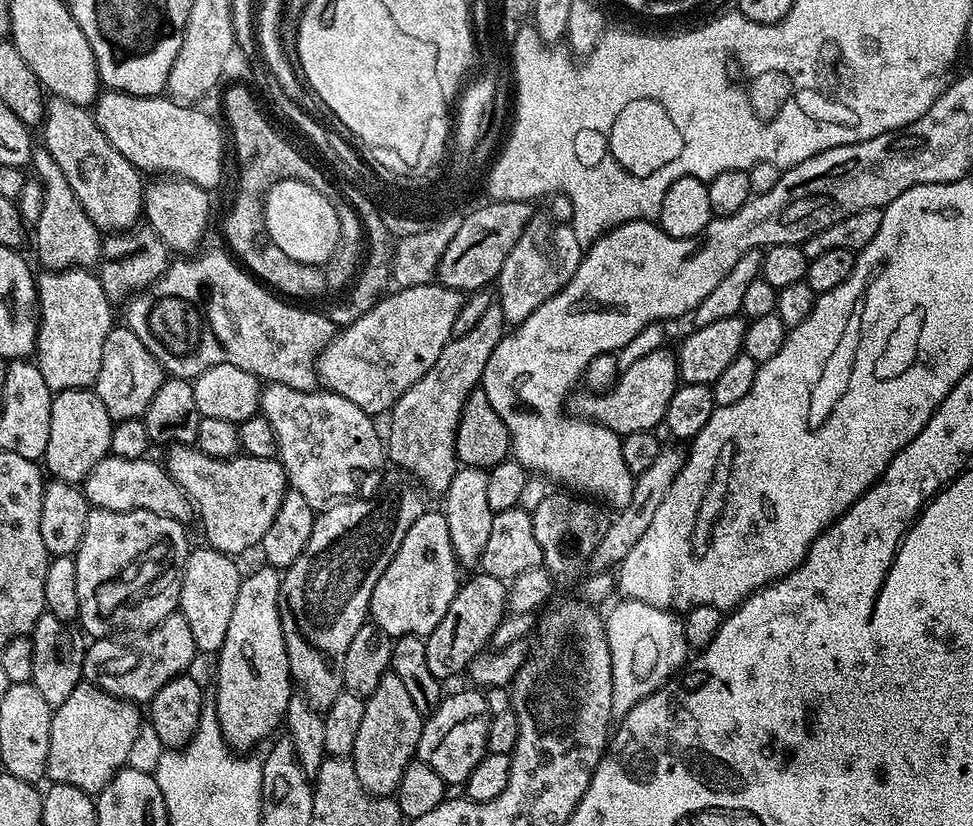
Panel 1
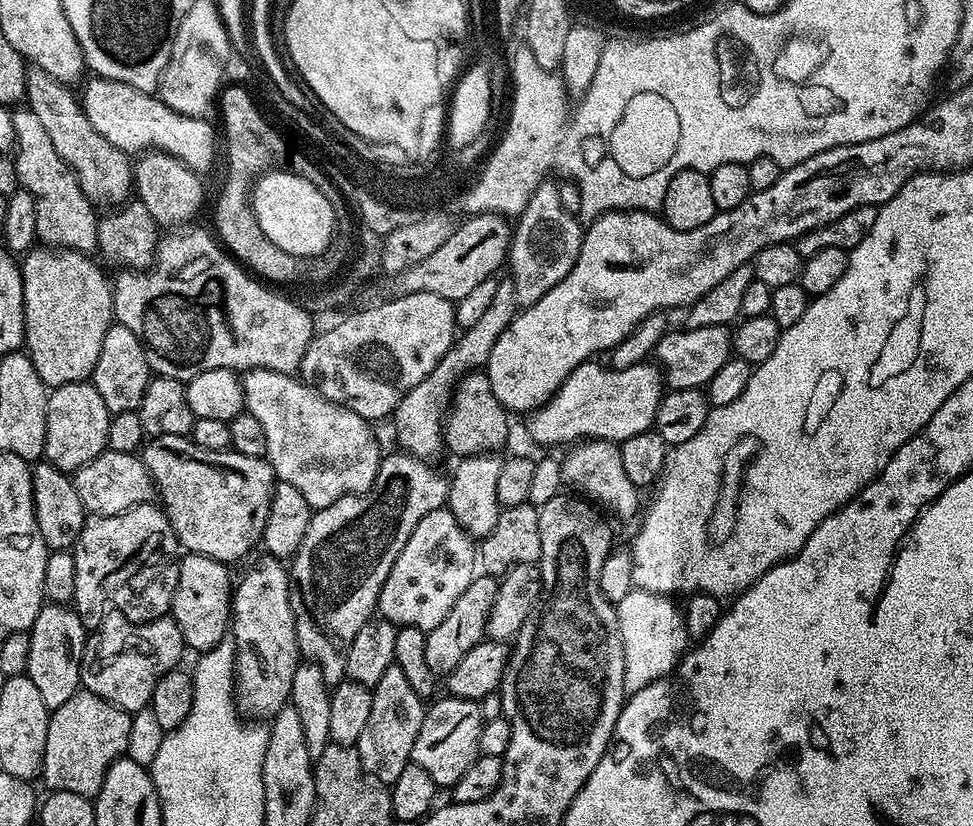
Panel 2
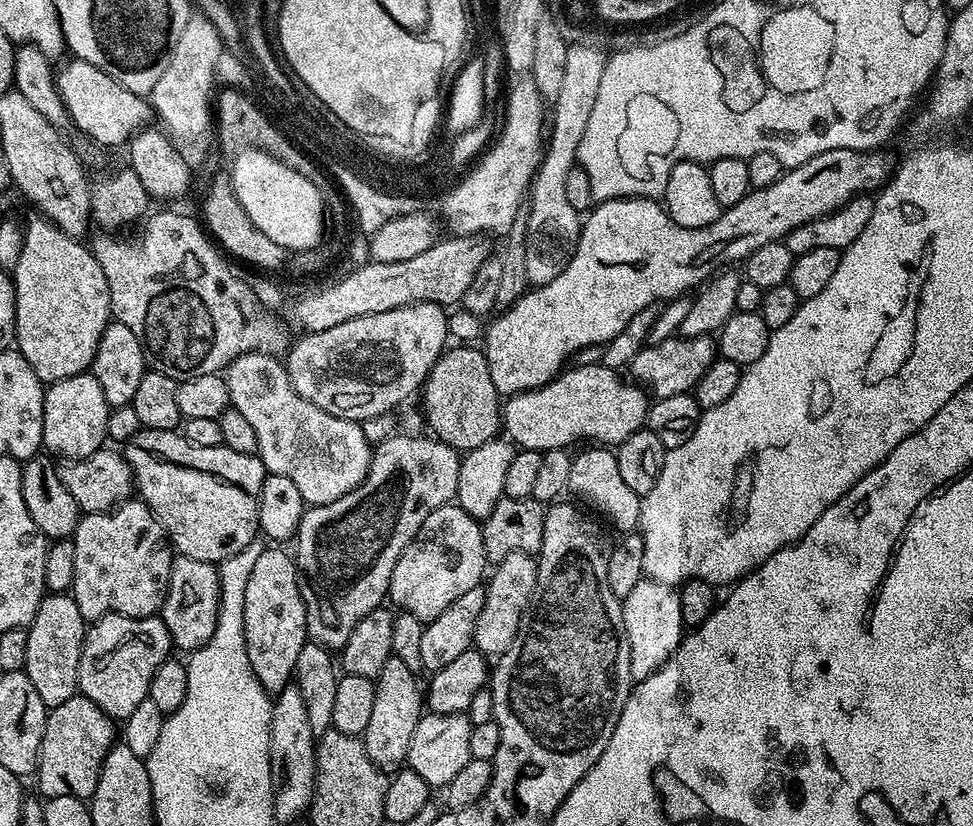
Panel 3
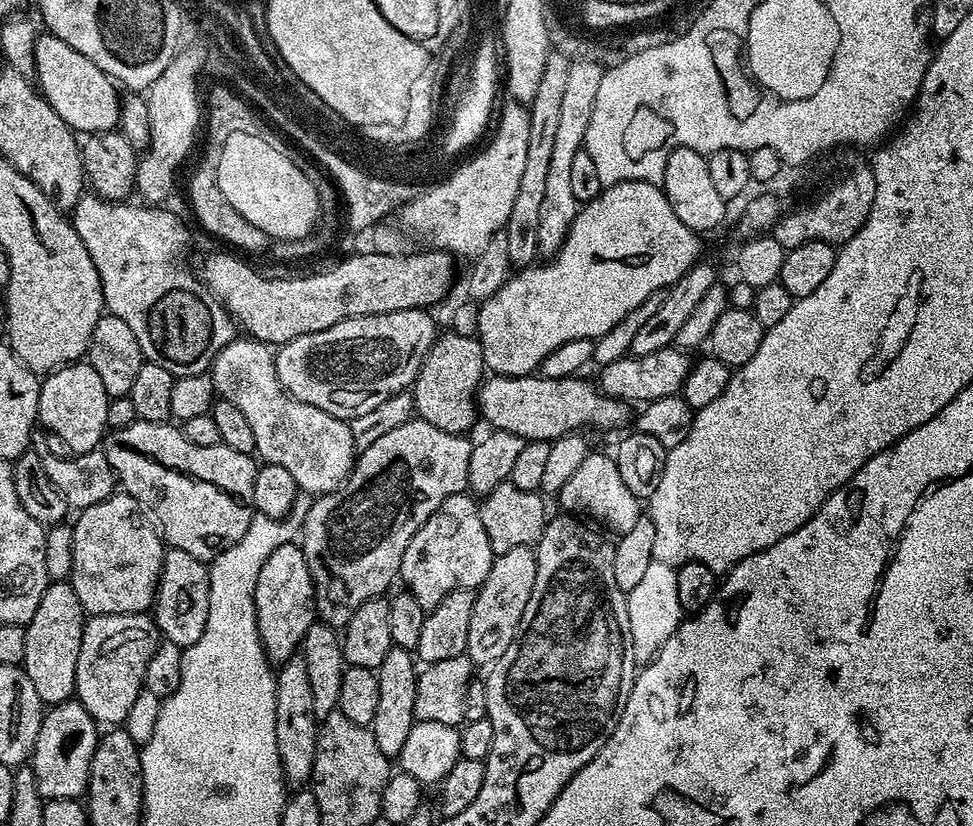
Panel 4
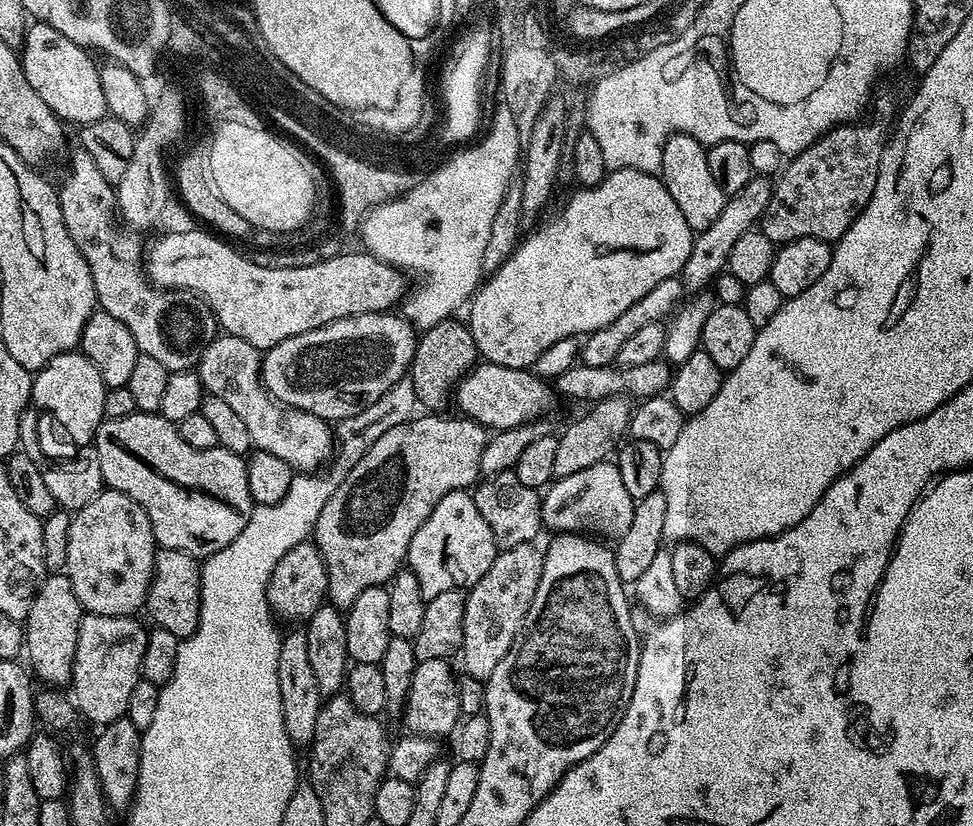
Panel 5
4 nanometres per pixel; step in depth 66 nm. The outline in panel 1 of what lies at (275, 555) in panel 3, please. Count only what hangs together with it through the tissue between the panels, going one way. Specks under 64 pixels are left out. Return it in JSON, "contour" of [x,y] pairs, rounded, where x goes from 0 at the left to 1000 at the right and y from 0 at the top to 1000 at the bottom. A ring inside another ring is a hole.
{"contour":[[[279,685],[263,688],[245,709],[240,743],[222,799],[222,872],[235,907],[259,908],[270,891],[292,877],[302,824],[288,752],[289,694]]]}

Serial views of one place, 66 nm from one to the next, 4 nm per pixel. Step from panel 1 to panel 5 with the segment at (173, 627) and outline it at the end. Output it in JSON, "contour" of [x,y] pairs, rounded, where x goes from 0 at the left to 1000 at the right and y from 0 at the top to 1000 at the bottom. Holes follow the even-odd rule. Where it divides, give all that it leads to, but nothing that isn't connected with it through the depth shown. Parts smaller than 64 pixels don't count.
{"contour":[[[88,743],[80,763],[80,787],[76,787],[76,811],[72,829],[73,841],[80,858],[81,866],[90,872],[96,872],[99,879],[106,879],[124,870],[131,863],[134,840],[138,831],[146,822],[144,808],[146,792],[150,792],[152,768],[149,757],[140,752],[139,745],[135,746],[97,746]]]}

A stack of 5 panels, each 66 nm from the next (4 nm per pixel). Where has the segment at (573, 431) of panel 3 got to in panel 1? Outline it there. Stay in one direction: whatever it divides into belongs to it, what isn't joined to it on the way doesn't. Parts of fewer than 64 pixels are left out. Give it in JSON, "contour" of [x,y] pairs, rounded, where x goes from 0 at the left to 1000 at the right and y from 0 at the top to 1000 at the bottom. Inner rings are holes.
{"contour":[[[663,425],[662,431],[652,438],[652,443],[640,447],[636,453],[638,455],[634,458],[633,466],[618,479],[613,475],[593,473],[591,498],[597,505],[631,521],[638,530],[643,525],[677,519],[682,512],[684,492],[689,492],[689,482],[697,469],[694,430],[690,425]]]}

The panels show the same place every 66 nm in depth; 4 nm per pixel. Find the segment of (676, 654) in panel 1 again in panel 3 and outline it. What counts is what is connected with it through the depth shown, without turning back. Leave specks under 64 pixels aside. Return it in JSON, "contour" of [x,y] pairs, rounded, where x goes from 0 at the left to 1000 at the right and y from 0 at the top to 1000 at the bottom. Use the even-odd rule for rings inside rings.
{"contour":[[[659,700],[656,709],[652,709],[652,714],[640,723],[639,730],[643,772],[647,777],[647,816],[651,824],[657,826],[675,814],[695,791],[695,785],[704,769],[699,718],[690,707]]]}

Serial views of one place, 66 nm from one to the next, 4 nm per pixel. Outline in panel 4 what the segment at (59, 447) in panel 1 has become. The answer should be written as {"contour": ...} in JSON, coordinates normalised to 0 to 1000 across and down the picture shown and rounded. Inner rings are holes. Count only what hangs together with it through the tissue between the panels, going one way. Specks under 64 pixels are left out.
{"contour":[[[67,441],[44,456],[39,482],[40,512],[44,517],[46,513],[71,542],[71,548],[98,547],[112,522],[109,511],[112,483],[105,458],[101,458],[101,448],[97,448],[94,441]]]}

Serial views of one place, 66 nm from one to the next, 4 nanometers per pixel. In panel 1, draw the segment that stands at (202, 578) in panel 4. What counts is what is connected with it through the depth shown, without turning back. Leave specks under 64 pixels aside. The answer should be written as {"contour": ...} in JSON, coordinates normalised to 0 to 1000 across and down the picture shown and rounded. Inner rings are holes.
{"contour":[[[213,661],[198,662],[193,669],[187,690],[185,735],[183,740],[191,748],[195,768],[199,768],[202,791],[225,791],[228,777],[232,777],[232,763],[236,758],[236,743],[240,743],[240,728],[245,724],[245,709],[249,691],[244,679],[231,668]]]}

